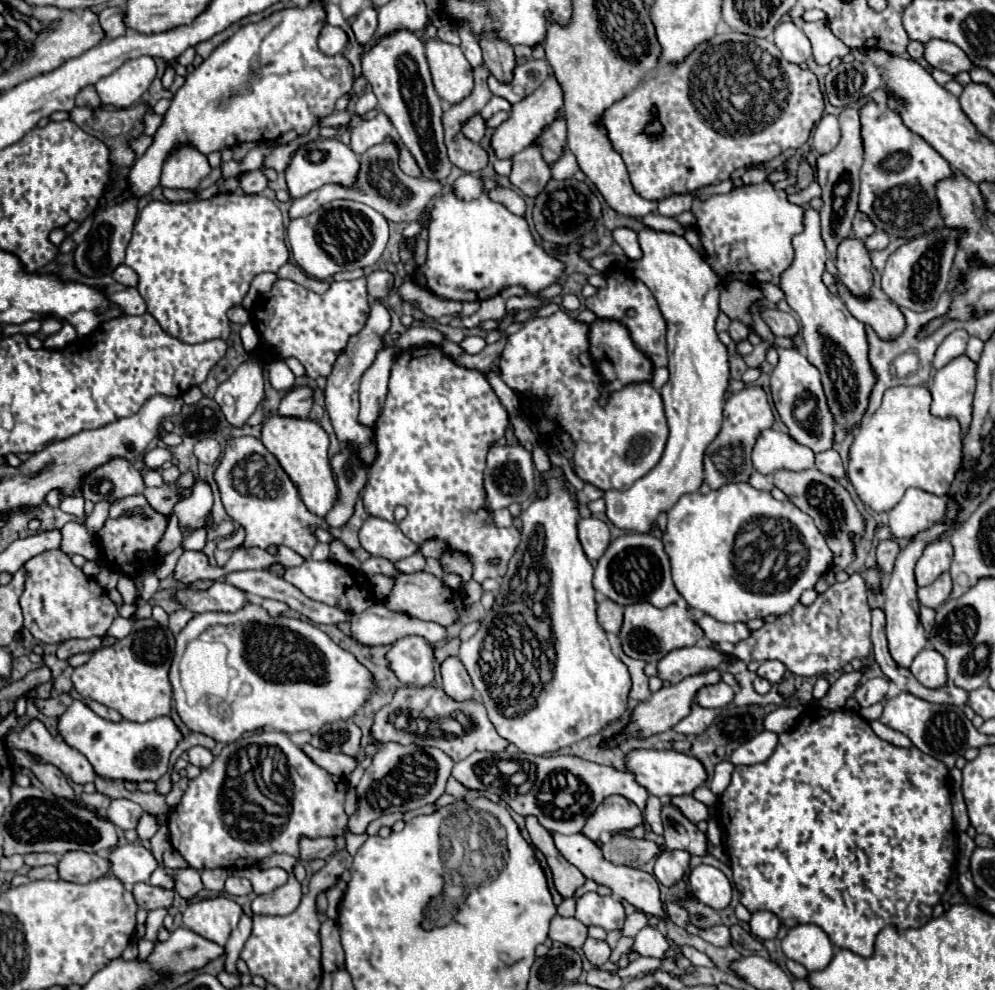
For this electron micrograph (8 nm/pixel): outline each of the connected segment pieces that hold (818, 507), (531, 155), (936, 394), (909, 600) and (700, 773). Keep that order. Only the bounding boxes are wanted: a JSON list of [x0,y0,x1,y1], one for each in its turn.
[[772,469,866,571],[510,145,552,197],[932,355,976,433],[884,521,952,667],[628,749,708,797]]

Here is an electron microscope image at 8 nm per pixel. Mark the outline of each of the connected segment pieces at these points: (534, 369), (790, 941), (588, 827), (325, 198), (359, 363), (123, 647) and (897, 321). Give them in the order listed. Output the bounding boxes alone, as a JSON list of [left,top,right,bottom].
[[498,309,668,491],[782,923,834,971],[580,795,642,841],[290,139,442,223],[324,303,390,467],[72,619,174,723],[838,283,906,339]]

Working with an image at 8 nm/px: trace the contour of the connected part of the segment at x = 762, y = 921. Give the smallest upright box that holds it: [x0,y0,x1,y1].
[750,911,780,939]

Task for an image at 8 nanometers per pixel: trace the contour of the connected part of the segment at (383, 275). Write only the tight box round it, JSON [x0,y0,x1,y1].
[366,271,394,299]

